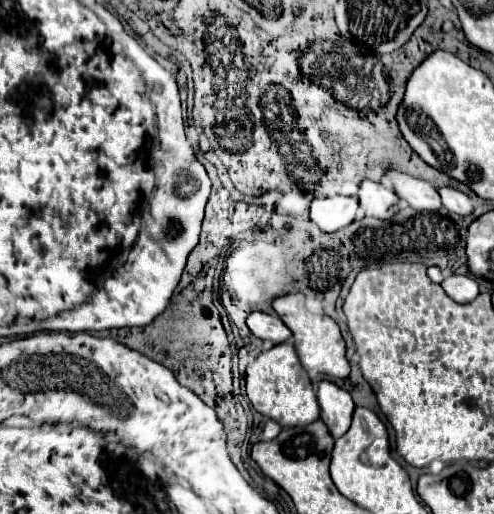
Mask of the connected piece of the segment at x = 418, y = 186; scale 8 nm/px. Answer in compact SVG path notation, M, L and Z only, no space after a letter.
M399 173L399 185L401 181L403 181L403 191L399 193L399 197L403 203L419 211L439 211L441 209L439 193L427 181L413 179L405 173Z

